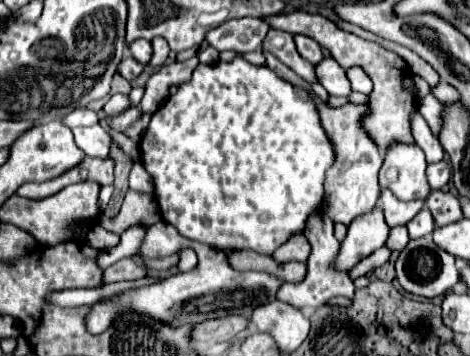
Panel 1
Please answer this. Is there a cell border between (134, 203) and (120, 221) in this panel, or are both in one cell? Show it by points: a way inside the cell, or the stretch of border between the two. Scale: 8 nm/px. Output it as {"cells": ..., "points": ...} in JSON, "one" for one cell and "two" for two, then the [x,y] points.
{"cells":"one","points":[[129,212]]}

